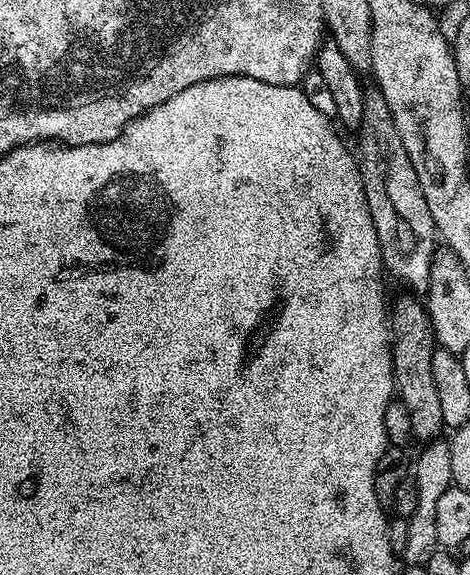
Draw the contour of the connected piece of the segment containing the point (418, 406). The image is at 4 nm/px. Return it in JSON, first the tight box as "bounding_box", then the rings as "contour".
{"bounding_box":[388,302,444,445],"contour":[[[421,302],[402,303],[395,311],[393,308],[392,313],[388,330],[392,336],[390,356],[394,362],[396,395],[401,403],[408,405],[414,439],[425,445],[439,438],[444,431],[440,417],[440,397],[436,394],[436,381],[432,381],[432,353],[436,350],[434,331],[430,327],[429,314]]]}

